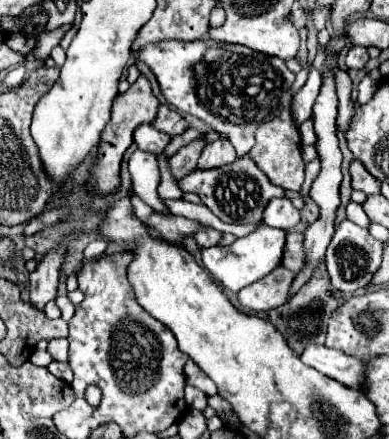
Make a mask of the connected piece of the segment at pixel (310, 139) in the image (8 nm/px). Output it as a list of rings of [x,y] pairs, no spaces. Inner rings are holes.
[[[305,121],[301,127],[299,127],[299,135],[301,135],[301,145],[307,147],[307,145],[315,145],[317,137],[315,137],[315,131],[313,131],[313,121]]]

